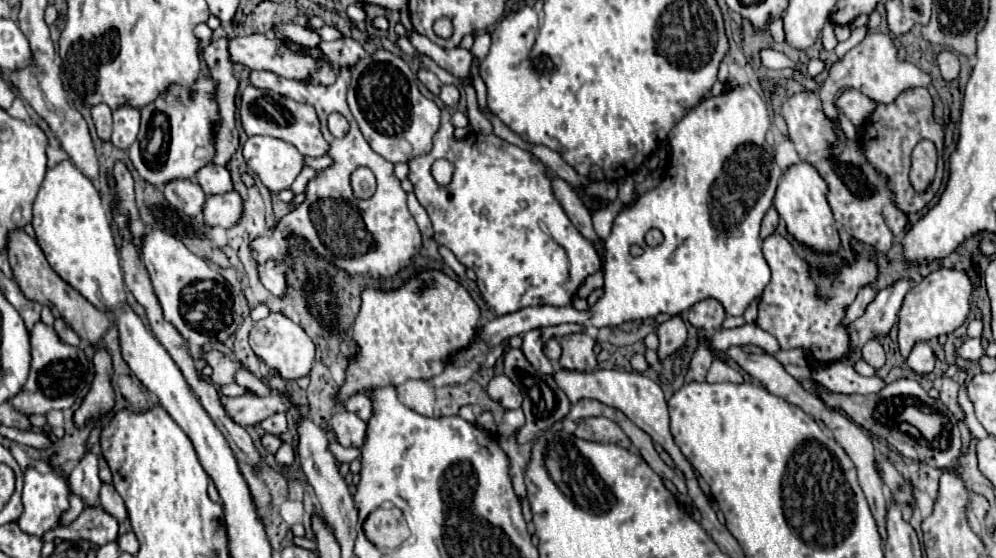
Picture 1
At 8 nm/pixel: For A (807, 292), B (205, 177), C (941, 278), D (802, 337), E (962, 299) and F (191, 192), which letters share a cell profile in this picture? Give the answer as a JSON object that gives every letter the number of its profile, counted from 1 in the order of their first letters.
{"A":1,"B":2,"C":3,"D":1,"E":3,"F":4}

